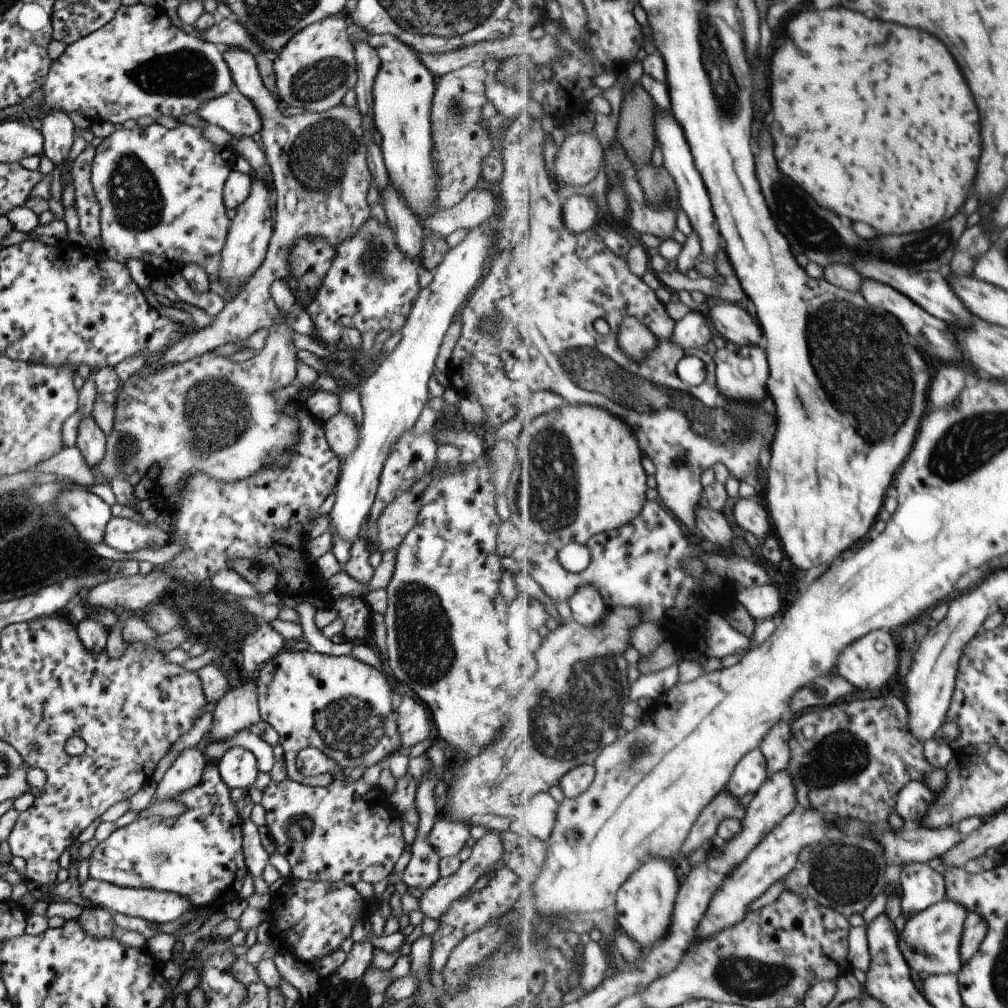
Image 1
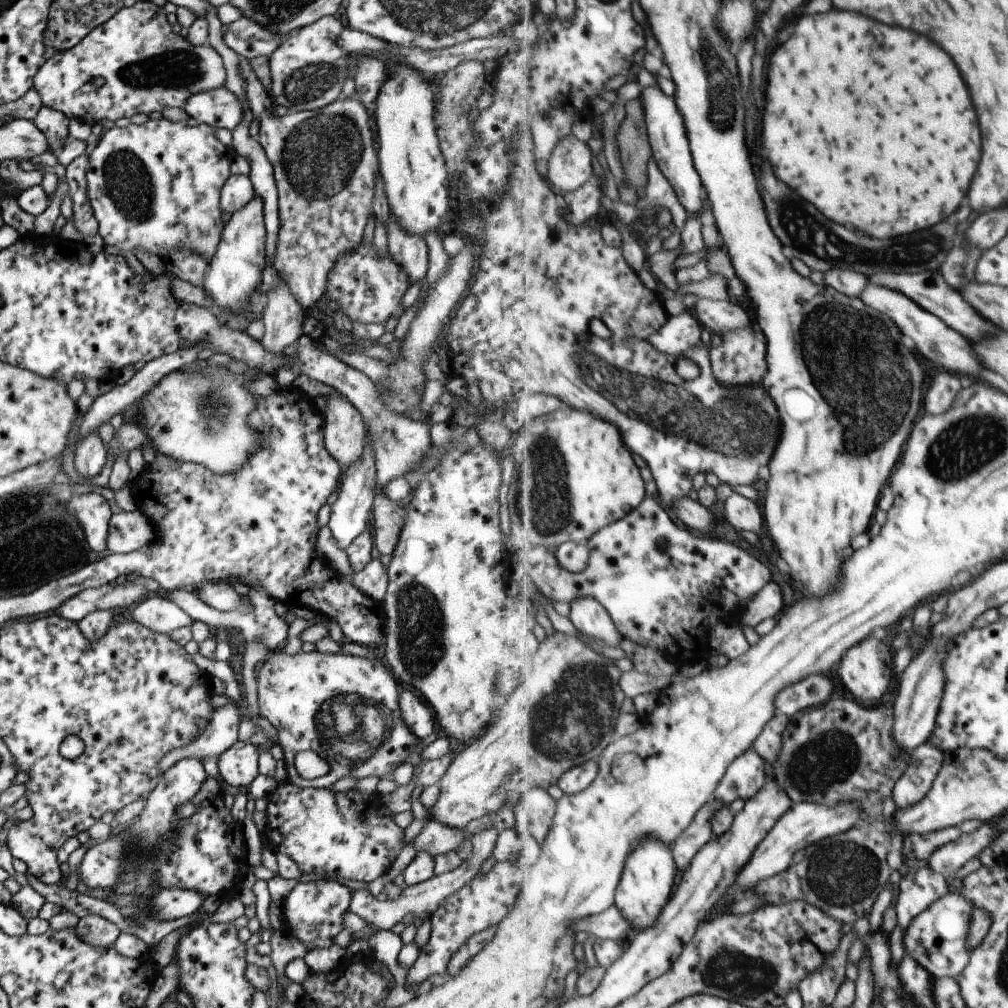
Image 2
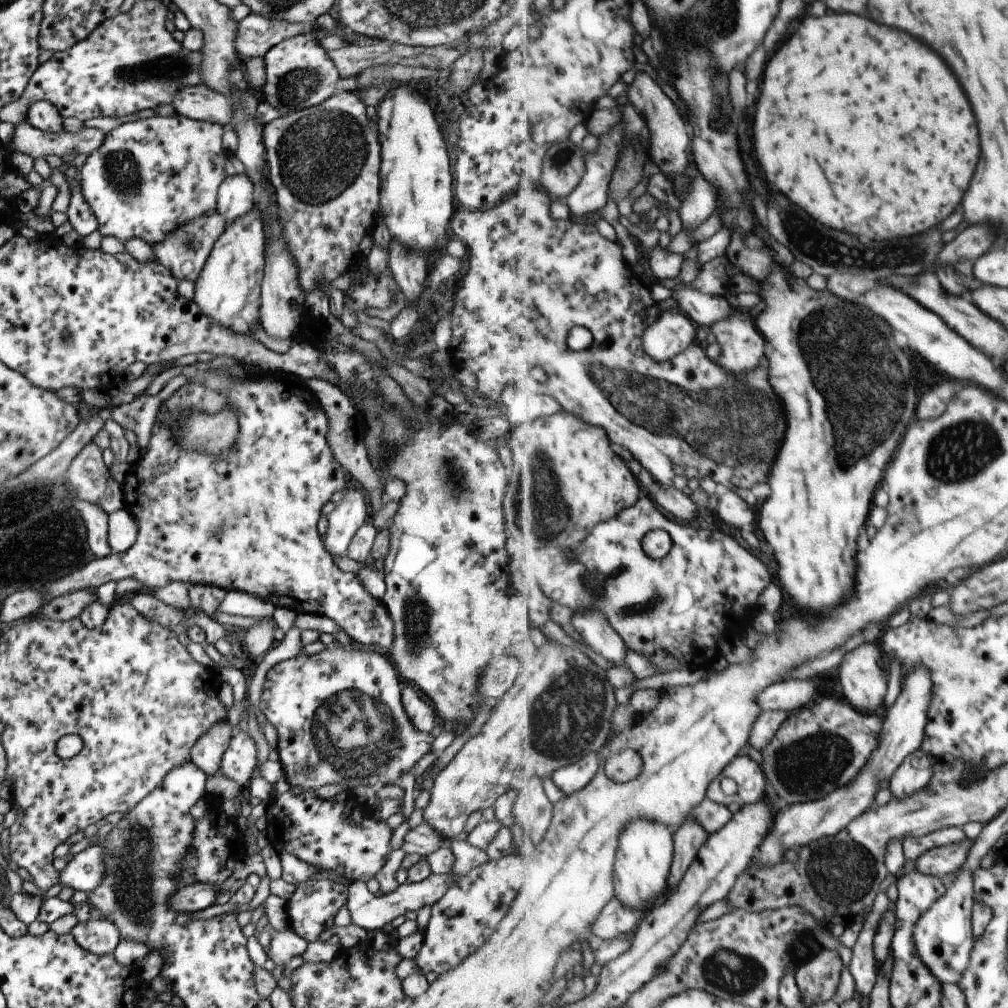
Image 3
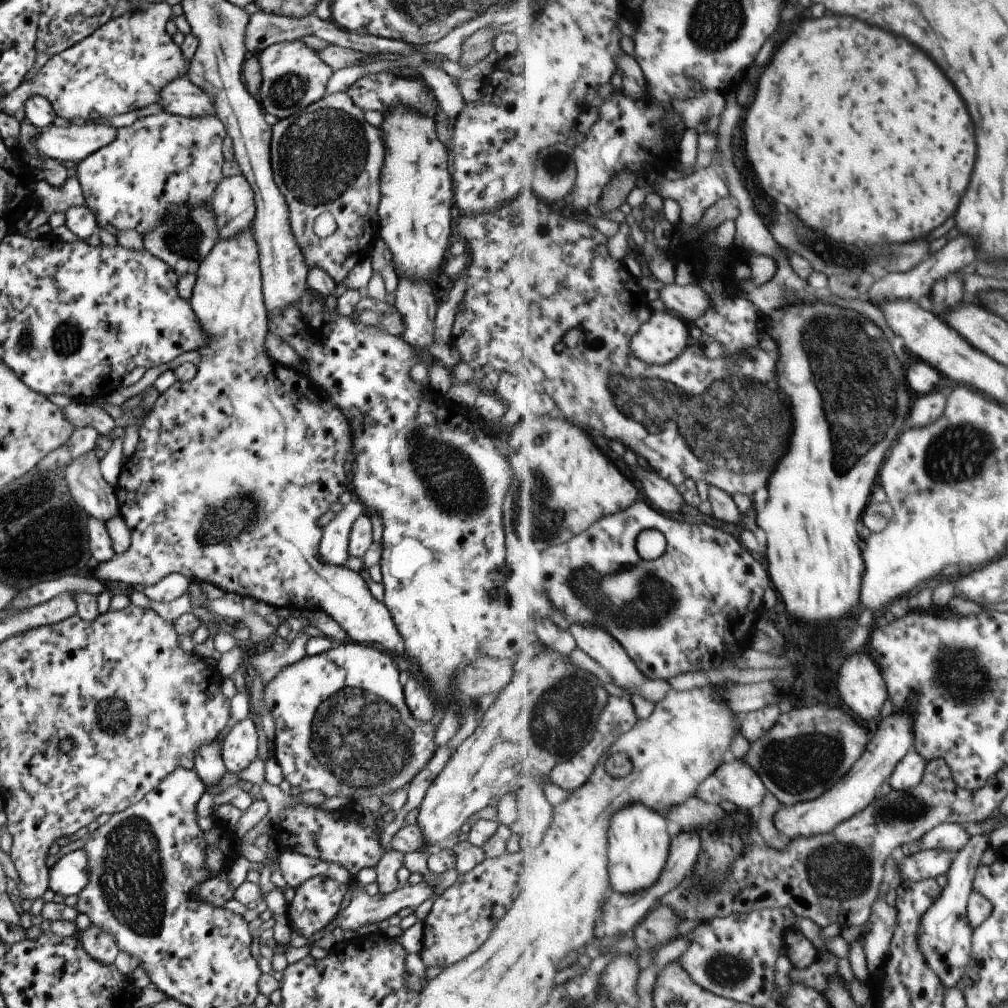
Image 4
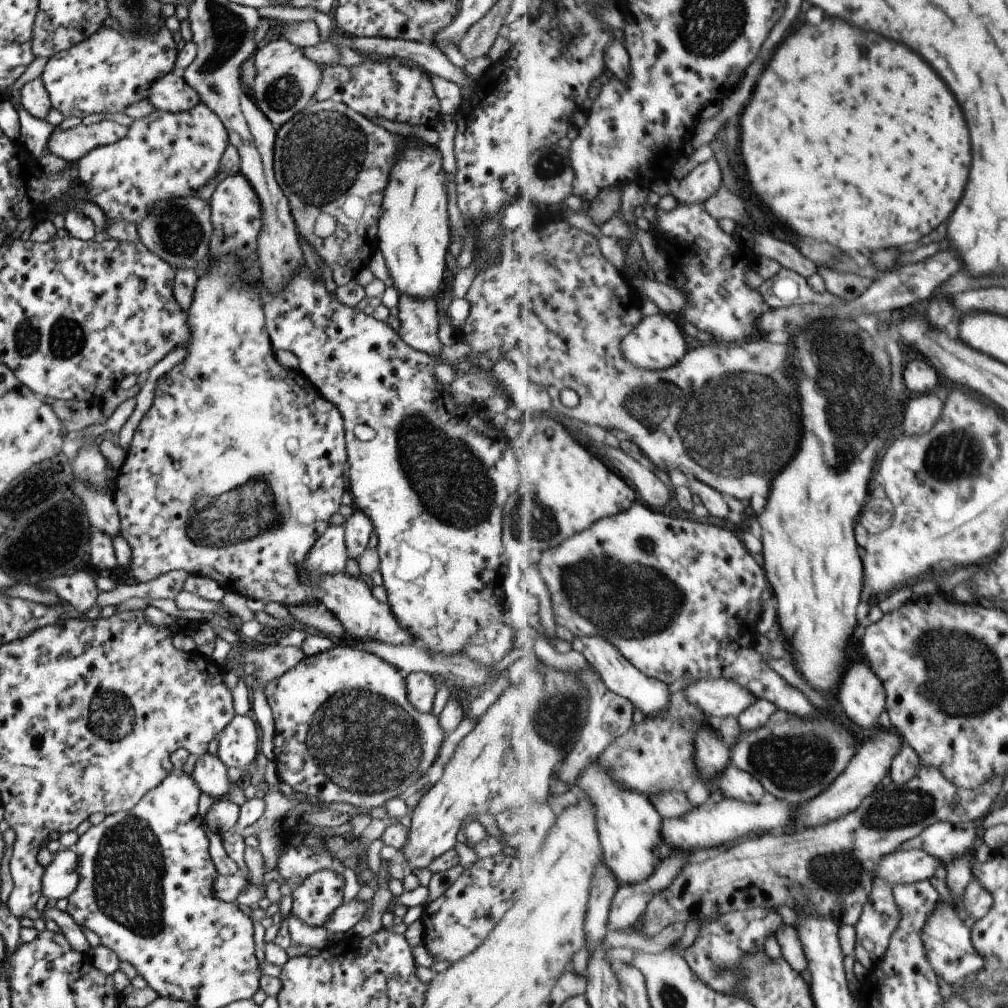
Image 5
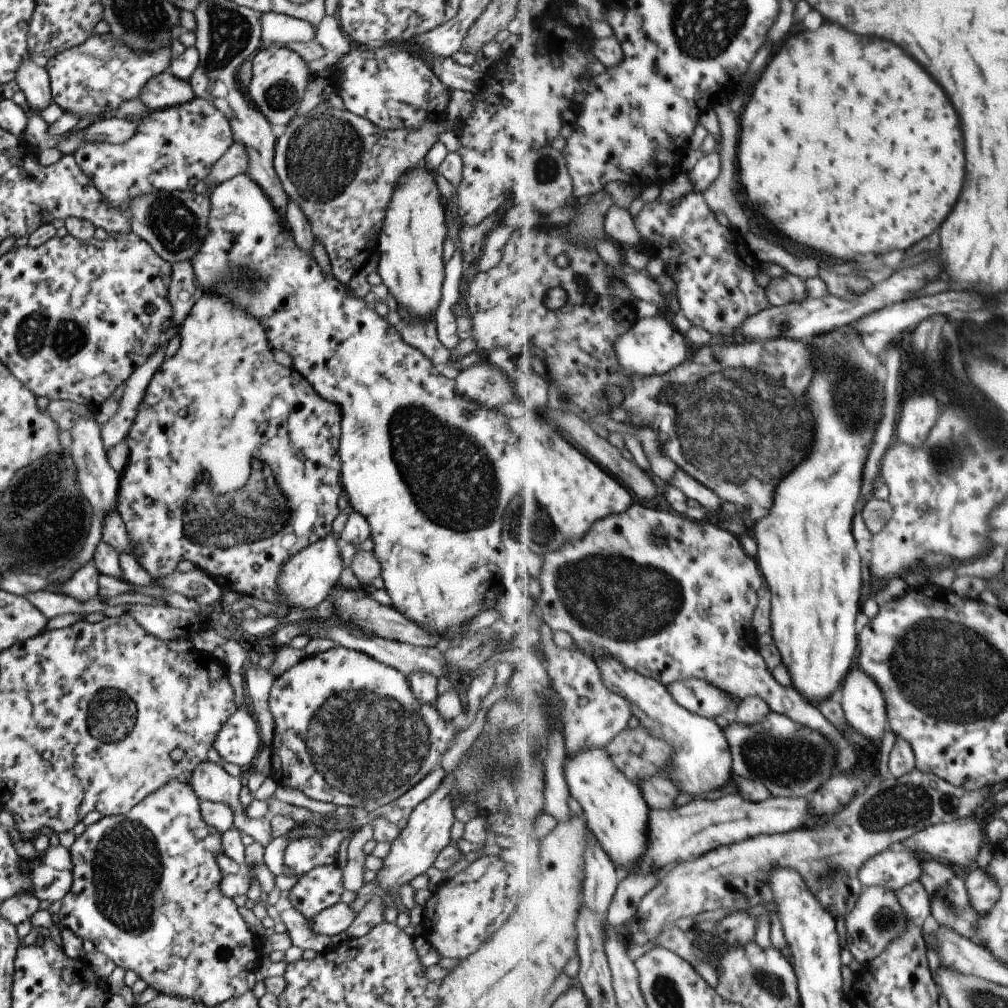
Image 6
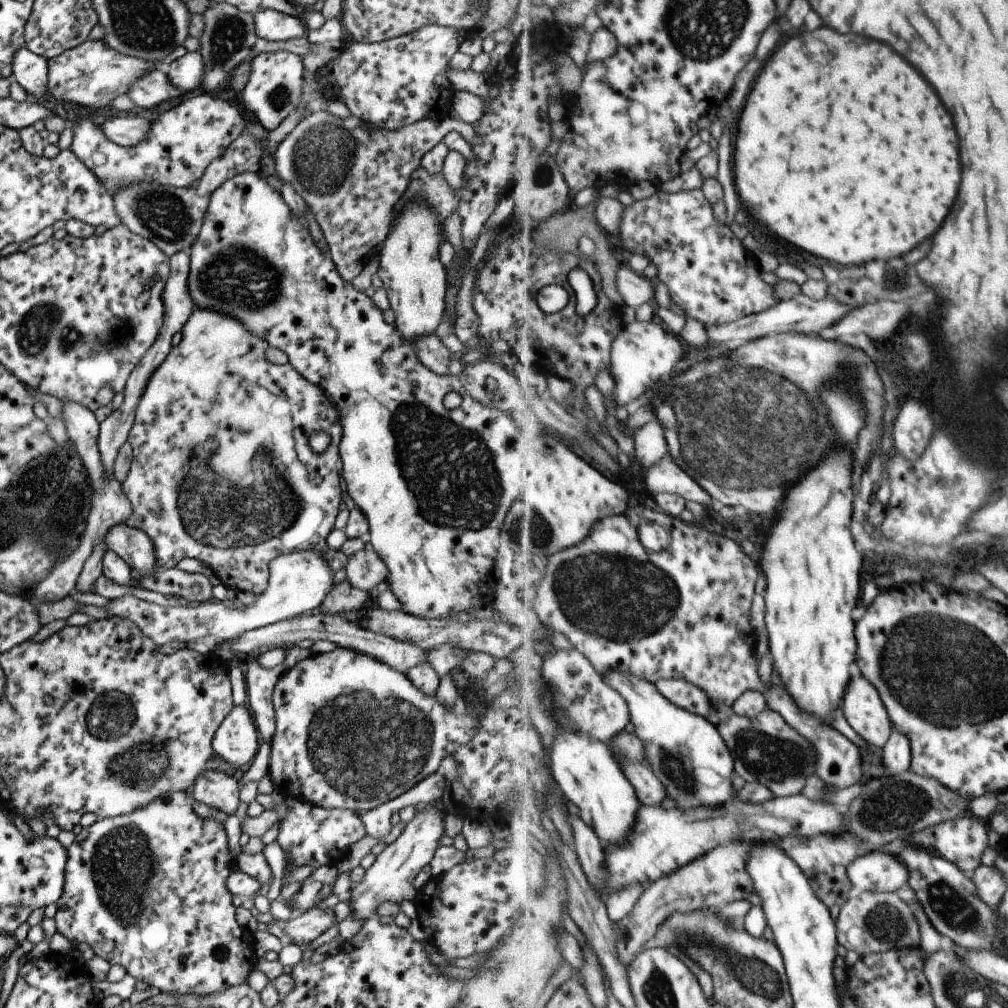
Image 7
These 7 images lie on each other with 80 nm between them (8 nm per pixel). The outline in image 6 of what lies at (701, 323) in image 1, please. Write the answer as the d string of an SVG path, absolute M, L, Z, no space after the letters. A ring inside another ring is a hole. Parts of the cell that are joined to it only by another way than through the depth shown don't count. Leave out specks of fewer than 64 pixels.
M654 315L639 319L623 335L618 338L615 350L623 368L634 378L647 375L667 374L683 364L689 356L687 337L675 329L665 316Z

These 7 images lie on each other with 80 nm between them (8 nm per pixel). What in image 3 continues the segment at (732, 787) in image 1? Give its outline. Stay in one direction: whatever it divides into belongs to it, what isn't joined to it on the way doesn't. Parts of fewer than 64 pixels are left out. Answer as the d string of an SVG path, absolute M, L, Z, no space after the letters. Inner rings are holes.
M749 754L739 755L735 761L727 765L724 772L725 774L721 774L721 778L717 778L717 782L713 782L713 786L709 788L711 800L721 802L725 806L733 802L745 806L766 798L766 774ZM725 780L734 780L736 783L737 791L734 794L725 794L723 790Z

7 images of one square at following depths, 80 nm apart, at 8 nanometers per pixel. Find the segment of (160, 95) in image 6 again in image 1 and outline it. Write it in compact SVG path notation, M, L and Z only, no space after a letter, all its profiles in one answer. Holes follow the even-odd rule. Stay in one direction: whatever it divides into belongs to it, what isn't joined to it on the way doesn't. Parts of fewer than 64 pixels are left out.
M238 90L209 99L196 113L209 125L222 128L231 138L251 137L262 129L259 113Z

